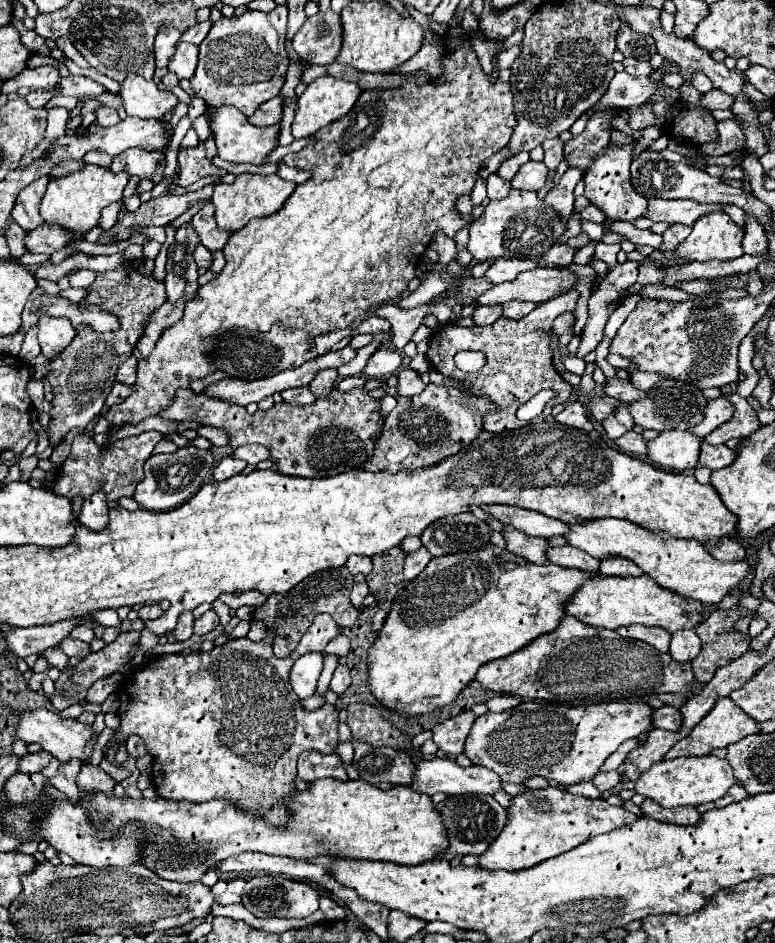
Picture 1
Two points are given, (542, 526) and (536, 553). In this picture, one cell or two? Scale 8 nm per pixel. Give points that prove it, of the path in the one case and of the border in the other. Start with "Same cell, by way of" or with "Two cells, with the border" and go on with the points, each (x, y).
Two cells, with the border (505, 525), (513, 525), (515, 529), (522, 531), (523, 533), (525, 533), (525, 535), (529, 535), (529, 537), (540, 537), (549, 540)

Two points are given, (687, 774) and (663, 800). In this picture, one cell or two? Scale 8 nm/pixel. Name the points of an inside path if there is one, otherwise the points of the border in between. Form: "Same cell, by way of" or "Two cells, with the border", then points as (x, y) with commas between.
Same cell, by way of (671, 800)

